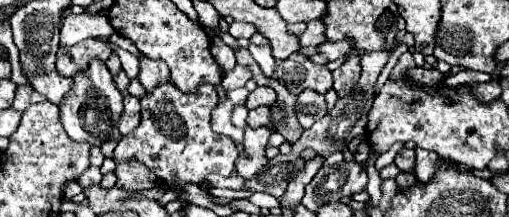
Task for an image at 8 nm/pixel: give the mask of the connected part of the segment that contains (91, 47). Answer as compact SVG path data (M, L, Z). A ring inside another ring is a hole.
M85 39L77 45L71 45L71 47L61 45L59 51L57 51L55 69L63 77L73 77L73 73L77 73L79 69L85 69L87 61L91 61L93 57L107 61L109 55L111 55L111 47L105 41L99 41L99 39Z

